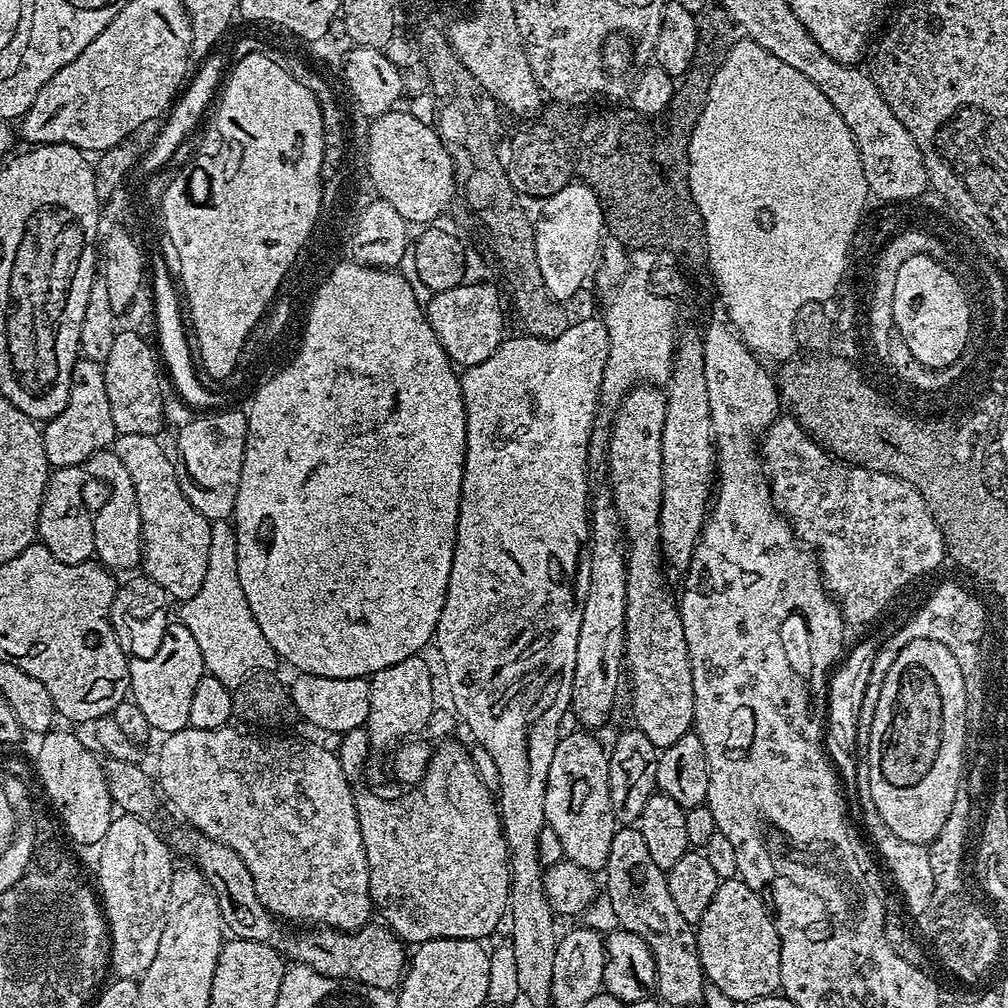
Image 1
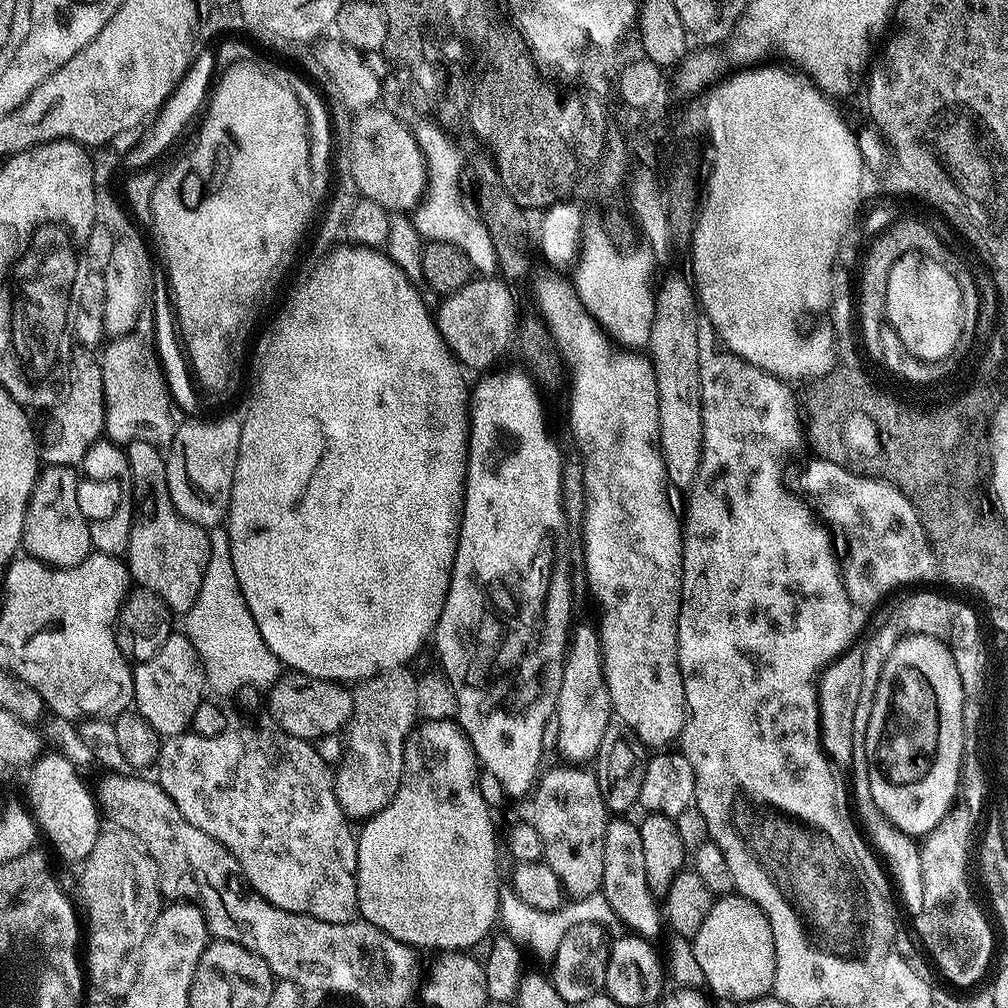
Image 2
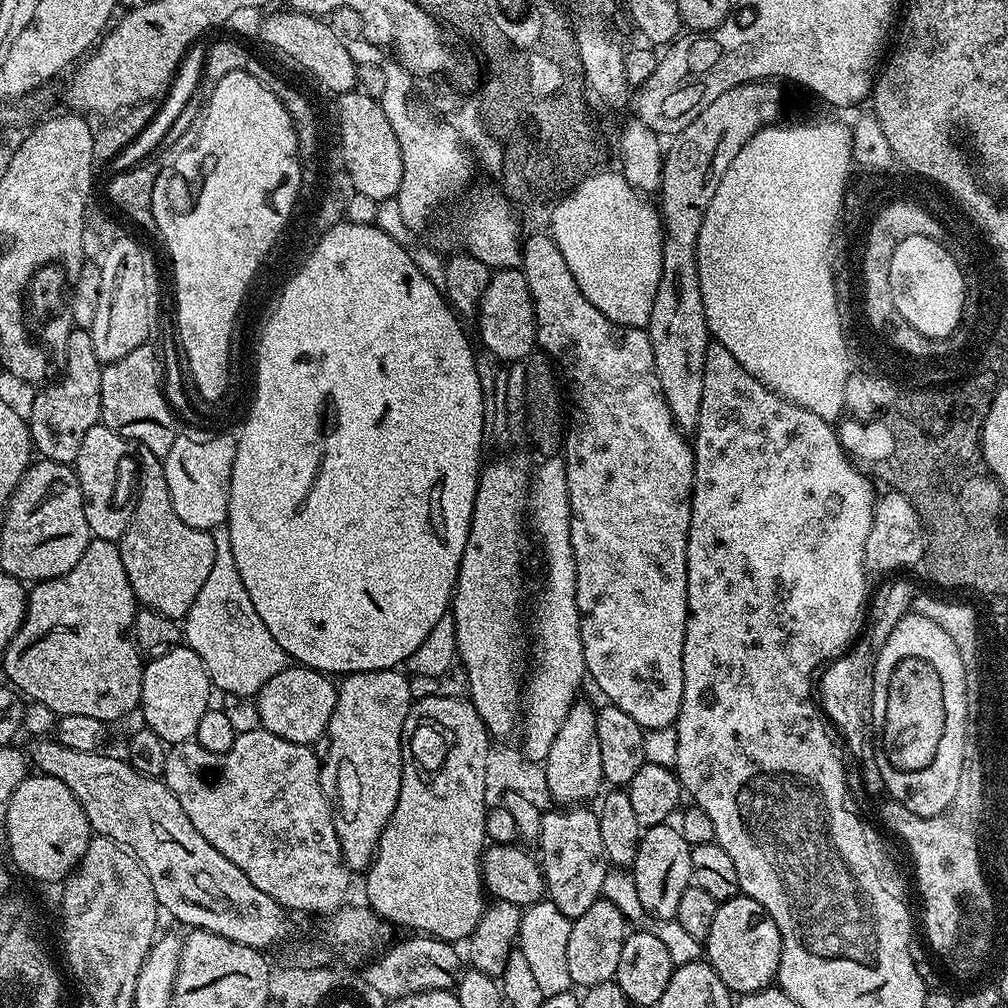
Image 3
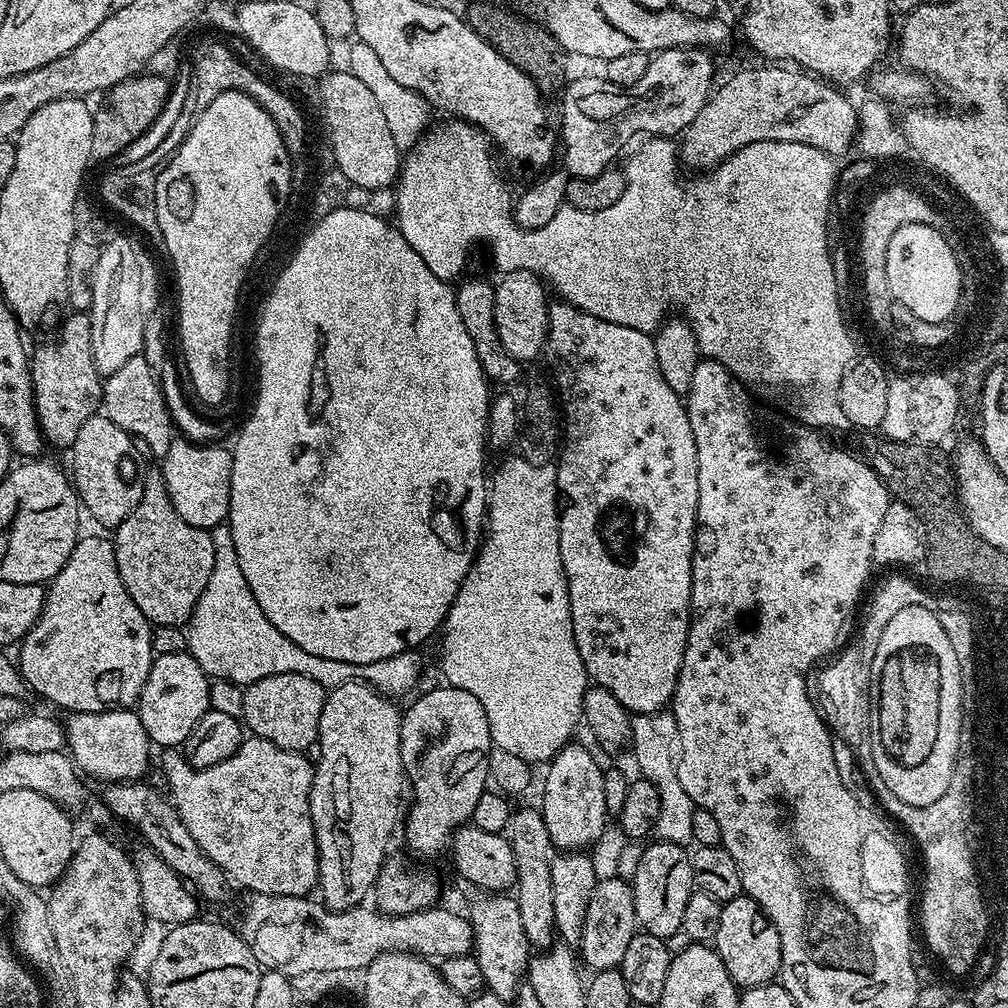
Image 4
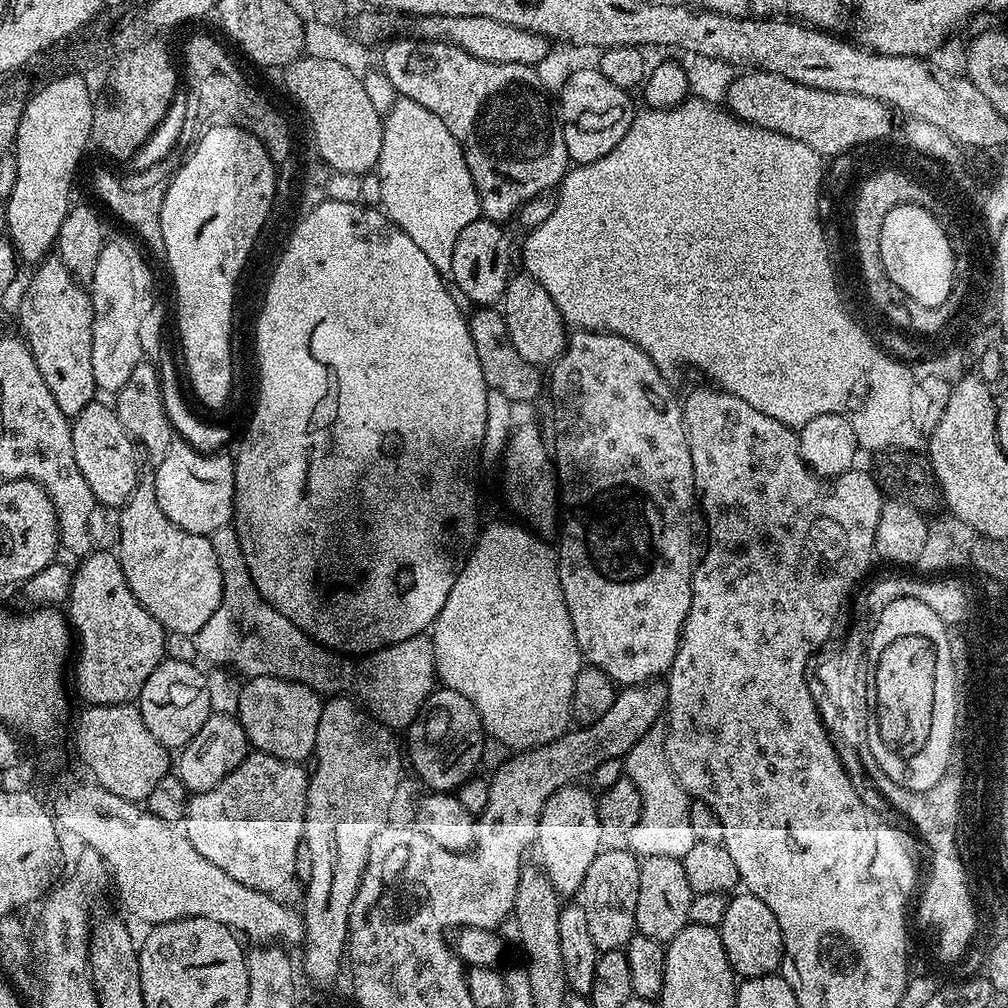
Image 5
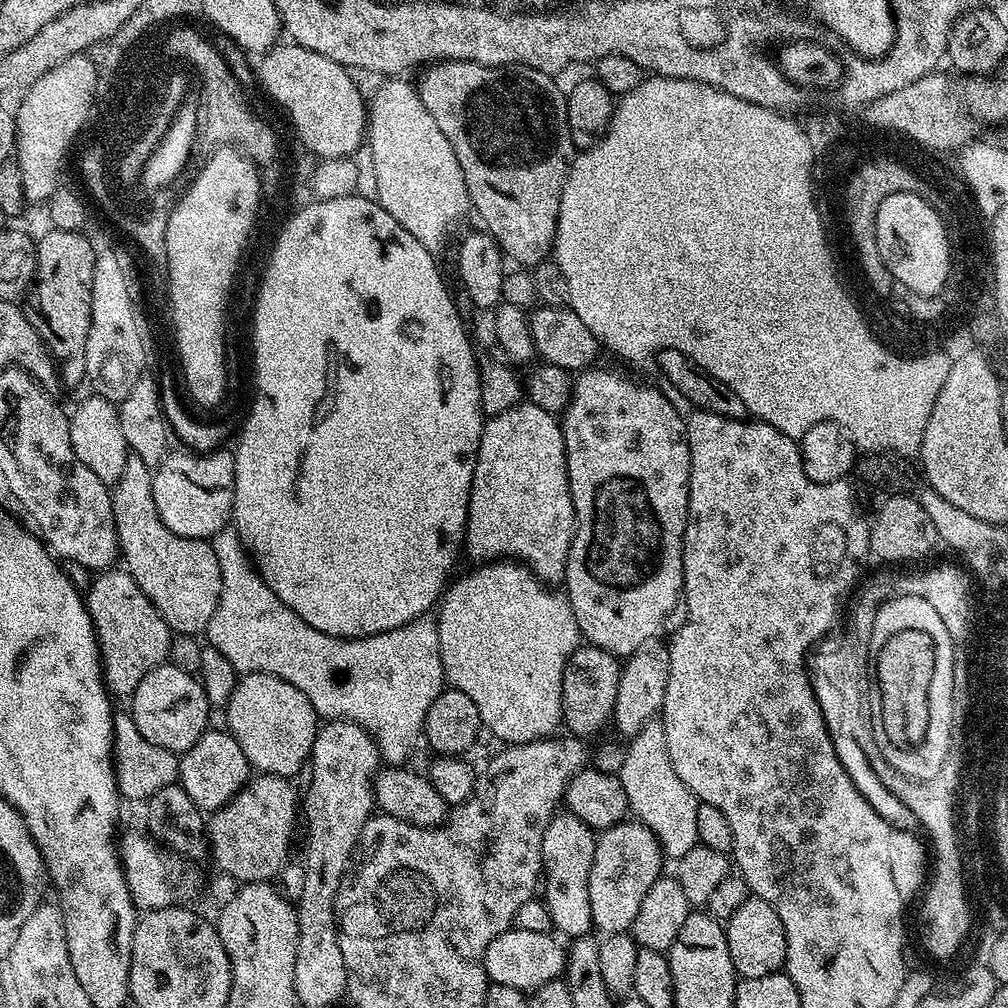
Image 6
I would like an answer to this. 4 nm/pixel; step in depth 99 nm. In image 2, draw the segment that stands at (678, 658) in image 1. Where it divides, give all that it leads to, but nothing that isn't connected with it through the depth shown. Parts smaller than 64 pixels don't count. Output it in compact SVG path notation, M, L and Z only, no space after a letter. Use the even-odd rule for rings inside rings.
M544 272L532 284L532 296L536 299L535 311L538 313L544 325L548 327L548 333L552 335L552 340L556 344L556 350L560 353L561 360L564 361L564 367L567 375L570 377L570 384L572 380L572 405L568 408L568 416L572 419L572 436L576 439L576 448L578 459L584 469L584 514L582 517L582 525L584 524L584 576L588 579L588 588L592 591L592 596L596 599L596 604L600 607L600 624L598 623L598 635L600 638L600 653L604 659L604 677L606 678L606 686L610 690L610 702L612 703L613 713L618 717L619 723L630 726L630 730L634 730L634 734L652 750L660 750L671 742L679 741L680 731L684 729L684 723L688 720L688 703L686 702L686 694L684 693L684 683L682 682L682 674L678 666L678 614L680 613L680 583L682 582L682 550L684 549L684 529L682 527L681 517L678 512L672 509L672 500L668 497L668 488L670 489L670 481L668 478L667 466L664 464L664 453L660 449L660 423L658 422L658 382L656 375L652 369L652 361L647 355L639 356L639 351L629 350L627 347L618 346L616 340L608 335L607 332L601 328L600 323L594 319L579 300L579 294L576 292L575 283L571 279L568 280L564 276L559 276L556 272Z

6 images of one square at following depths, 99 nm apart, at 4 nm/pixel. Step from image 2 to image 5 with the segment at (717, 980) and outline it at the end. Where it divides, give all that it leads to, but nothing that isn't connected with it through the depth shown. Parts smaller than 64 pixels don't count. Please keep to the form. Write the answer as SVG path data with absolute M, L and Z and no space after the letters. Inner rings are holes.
M735 896L729 899L726 918L722 918L718 929L733 973L740 978L779 973L784 959L784 943L778 918L774 918L774 910L770 910L770 906L766 906L766 902L762 902L762 898L757 896Z

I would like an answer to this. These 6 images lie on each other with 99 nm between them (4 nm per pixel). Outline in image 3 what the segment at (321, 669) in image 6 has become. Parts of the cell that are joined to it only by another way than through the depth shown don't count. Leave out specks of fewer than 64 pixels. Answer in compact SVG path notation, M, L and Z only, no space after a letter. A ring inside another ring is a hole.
M221 526L212 532L214 542L214 567L206 577L202 590L198 590L198 598L194 598L194 606L190 606L187 616L182 620L182 640L187 647L202 658L204 668L212 680L213 689L224 694L255 697L257 692L284 668L289 667L290 657L278 642L274 642L274 634L266 630L262 618L258 618L258 610L254 610L254 602L250 602L250 594L246 594L246 586L242 586L242 578L238 578L238 570L234 566L234 550L230 550L230 534L227 527Z

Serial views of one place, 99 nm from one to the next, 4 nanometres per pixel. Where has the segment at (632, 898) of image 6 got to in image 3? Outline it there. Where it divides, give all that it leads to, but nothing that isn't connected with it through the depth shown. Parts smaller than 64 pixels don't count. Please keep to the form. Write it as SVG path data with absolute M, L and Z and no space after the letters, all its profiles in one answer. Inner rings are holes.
M598 899L594 906L590 906L590 910L586 910L586 914L575 917L571 923L572 929L563 948L567 953L567 965L573 985L583 990L613 979L618 970L618 957L622 954L626 935L626 919L618 906L609 900Z

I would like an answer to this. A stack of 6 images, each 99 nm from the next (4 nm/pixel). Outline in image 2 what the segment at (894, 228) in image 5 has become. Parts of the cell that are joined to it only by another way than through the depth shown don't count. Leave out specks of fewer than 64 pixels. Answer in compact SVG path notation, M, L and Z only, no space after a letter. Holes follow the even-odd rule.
M907 252L890 270L886 290L882 294L885 302L885 314L898 338L905 344L906 350L919 361L929 361L931 356L942 356L956 341L959 331L959 297L952 277L943 269L931 265L931 261L919 252Z

